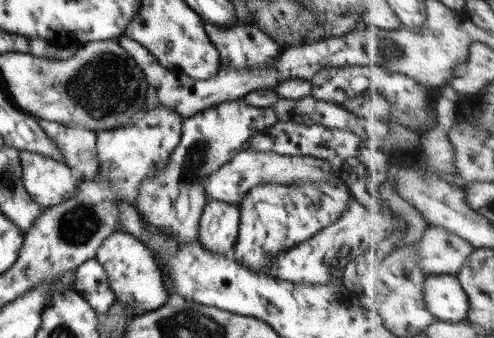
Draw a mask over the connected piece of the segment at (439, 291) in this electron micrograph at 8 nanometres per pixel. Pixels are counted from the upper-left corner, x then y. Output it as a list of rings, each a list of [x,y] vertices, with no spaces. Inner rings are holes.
[[[431,274],[425,281],[425,298],[437,320],[461,322],[469,318],[471,299],[458,274]]]

